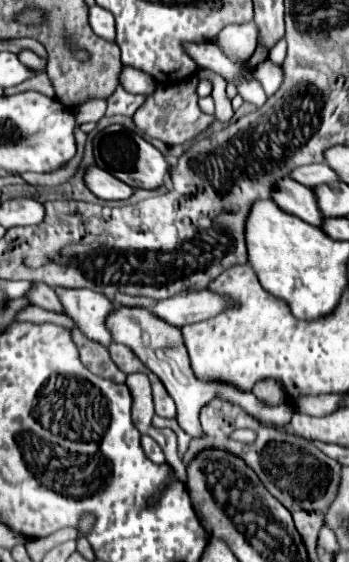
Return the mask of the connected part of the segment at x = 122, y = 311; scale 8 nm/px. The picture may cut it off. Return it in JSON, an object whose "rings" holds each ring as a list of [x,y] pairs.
{"rings":[[[114,307],[108,317],[106,317],[106,329],[112,335],[112,341],[126,345],[128,349],[134,351],[134,355],[154,373],[158,379],[164,383],[168,389],[170,397],[176,403],[176,421],[178,425],[192,437],[200,435],[200,423],[198,423],[198,413],[202,405],[206,405],[212,397],[224,397],[224,399],[236,399],[242,401],[242,409],[246,409],[250,415],[256,415],[260,421],[274,423],[274,425],[290,425],[290,417],[294,413],[290,403],[280,403],[280,405],[266,405],[260,401],[254,393],[250,391],[240,391],[236,387],[220,385],[218,381],[202,381],[200,377],[194,375],[188,349],[182,339],[182,329],[166,323],[164,319],[156,317],[150,309],[144,307]]]}

